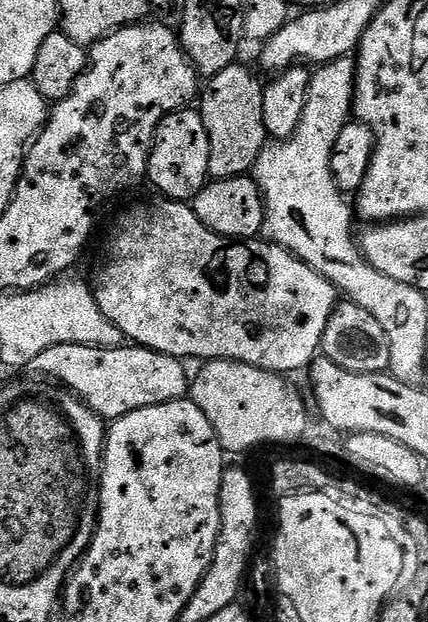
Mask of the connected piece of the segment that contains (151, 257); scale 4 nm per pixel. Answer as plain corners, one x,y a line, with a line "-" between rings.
168,199
156,200
150,205
137,205
134,209
127,210
114,223
113,230
109,233
109,242
105,245
105,258
102,259
101,266
97,269
97,278
91,281
93,298
97,301
99,311
107,315
107,319
111,319
111,323
115,323
115,327
119,327
119,331
132,344
141,345
145,349
154,349
172,357
182,359
201,357
202,362
242,361
278,375
290,375
289,373
295,372
296,369
304,370
312,365
321,348
327,319
339,300
337,288
327,279
323,279
323,275
307,267
307,263
300,261
295,254
288,253
283,247
274,245
265,239
234,239
212,233
206,225
199,223
192,204

